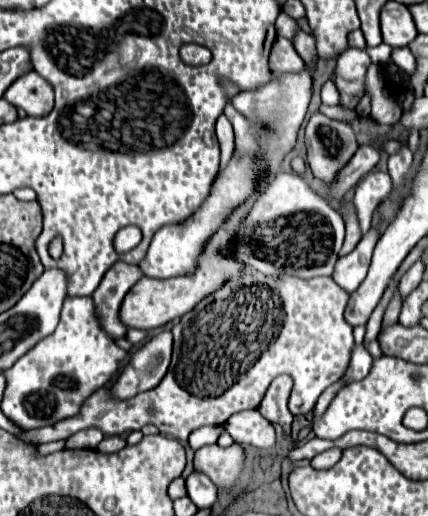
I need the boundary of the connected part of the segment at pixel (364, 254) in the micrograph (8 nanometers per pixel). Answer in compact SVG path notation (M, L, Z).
M372 226L370 232L358 242L358 246L348 256L338 258L332 278L348 293L356 290L360 286L360 282L364 280L376 242L378 242L378 230Z

